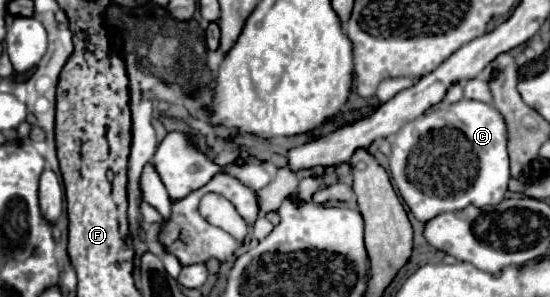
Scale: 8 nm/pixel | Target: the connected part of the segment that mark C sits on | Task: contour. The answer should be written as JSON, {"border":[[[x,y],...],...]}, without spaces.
{"border":[[[473,100],[427,110],[417,120],[407,122],[391,138],[391,176],[401,198],[419,222],[429,222],[441,212],[461,210],[469,204],[475,204],[477,208],[499,204],[505,198],[509,182],[507,126],[503,116],[491,104]]]}

